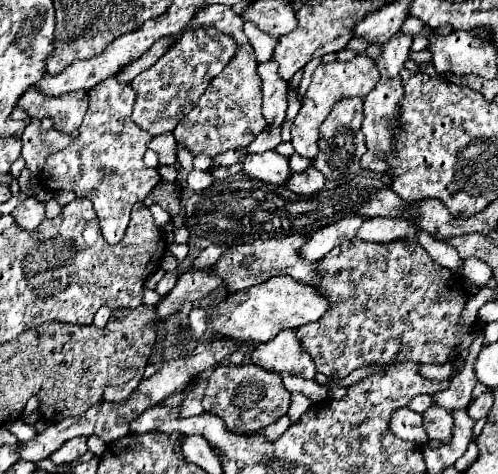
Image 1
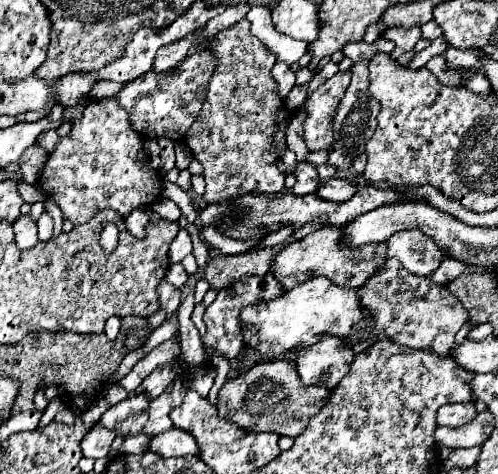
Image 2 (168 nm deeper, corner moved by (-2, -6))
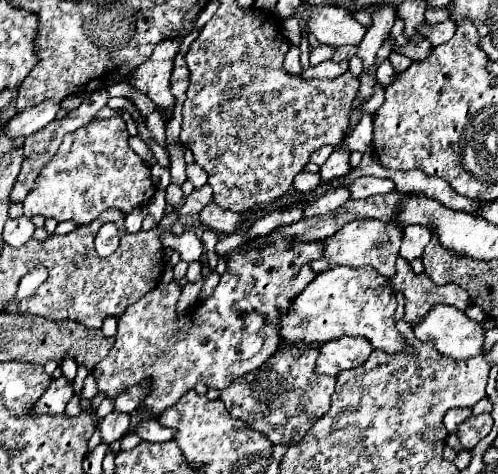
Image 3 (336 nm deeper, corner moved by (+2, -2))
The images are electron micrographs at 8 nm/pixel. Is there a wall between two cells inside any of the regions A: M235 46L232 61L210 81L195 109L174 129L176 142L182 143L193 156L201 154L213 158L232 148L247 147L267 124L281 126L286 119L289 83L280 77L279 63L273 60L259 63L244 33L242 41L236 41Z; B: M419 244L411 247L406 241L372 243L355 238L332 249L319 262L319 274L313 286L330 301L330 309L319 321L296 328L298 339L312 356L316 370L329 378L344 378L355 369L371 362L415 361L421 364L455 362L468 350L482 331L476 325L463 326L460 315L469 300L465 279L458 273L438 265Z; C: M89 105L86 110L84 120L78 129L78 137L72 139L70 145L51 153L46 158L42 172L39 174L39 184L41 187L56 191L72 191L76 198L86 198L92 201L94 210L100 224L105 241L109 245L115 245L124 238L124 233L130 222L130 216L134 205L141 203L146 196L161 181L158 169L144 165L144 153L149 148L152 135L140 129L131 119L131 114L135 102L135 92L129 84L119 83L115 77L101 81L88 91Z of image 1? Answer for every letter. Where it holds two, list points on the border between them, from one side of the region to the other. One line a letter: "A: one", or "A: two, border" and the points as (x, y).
A: two, border (259, 63), (256, 69), (261, 81), (261, 113), (267, 123)
B: one
C: one

